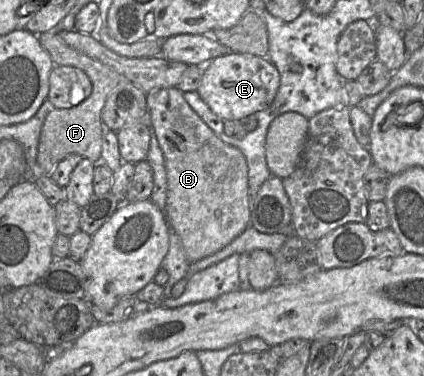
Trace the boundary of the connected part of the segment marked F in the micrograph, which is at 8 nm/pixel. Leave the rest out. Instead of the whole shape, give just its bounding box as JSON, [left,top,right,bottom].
[36,28,123,175]

